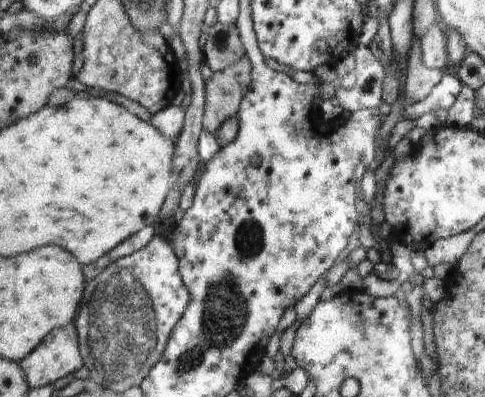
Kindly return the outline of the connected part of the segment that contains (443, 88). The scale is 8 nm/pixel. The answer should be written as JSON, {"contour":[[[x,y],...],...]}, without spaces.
{"contour":[[[449,70],[443,79],[429,91],[429,95],[422,101],[414,102],[413,107],[404,109],[404,117],[417,120],[423,113],[436,111],[437,109],[449,110],[456,100],[461,96],[462,84],[455,76],[453,70]]]}

